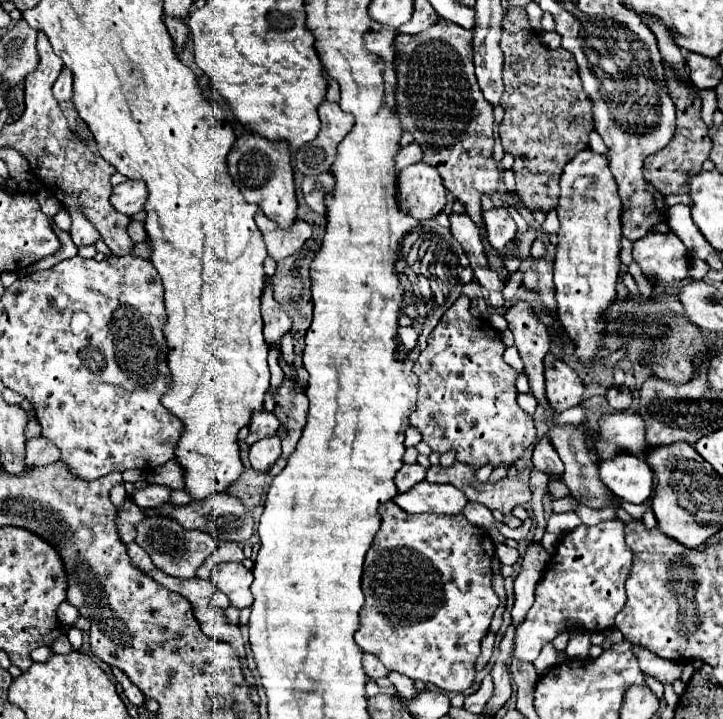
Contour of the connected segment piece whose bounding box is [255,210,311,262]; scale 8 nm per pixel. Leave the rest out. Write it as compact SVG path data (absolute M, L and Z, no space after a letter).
M259 210L259 214L255 216L255 222L263 234L267 252L275 262L279 262L287 256L293 256L311 238L311 228L305 220L297 220L289 230L283 230L283 228L279 228L277 222L267 218Z

